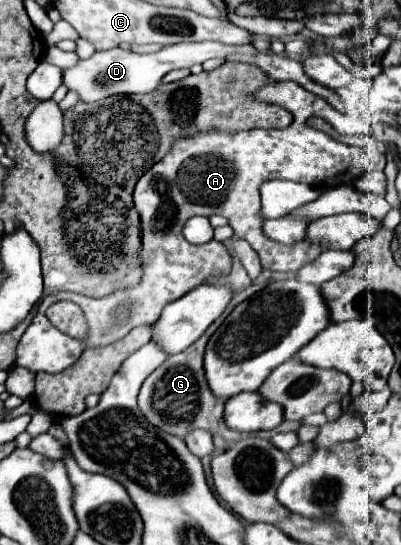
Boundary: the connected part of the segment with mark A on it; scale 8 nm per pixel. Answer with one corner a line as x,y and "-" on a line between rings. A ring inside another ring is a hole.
280,81
280,83
270,83
264,85
262,89
258,89
256,97
264,103
290,103
290,113
294,115
294,121
290,123
290,127
286,129
264,129
264,131
238,131
238,133
222,133
222,131
202,131
198,133
198,137
186,137
182,141
176,141
174,147
170,149
170,153
166,153
166,157
162,161
158,161
152,169
148,169
136,183
134,189
134,205
142,217
142,265
144,265
144,277
140,281
140,285
126,289
126,291
116,291
108,297
101,299
92,299
83,295
76,295
71,292
59,292
43,299
38,307
37,314
28,329
26,329
20,345
18,345
18,359
16,365
28,367
34,373
44,371
44,373
60,373
66,367
70,367
72,363
78,361
80,353
86,347
104,347
110,345
118,339
122,339
126,333
130,333
134,327
138,325
152,325
158,321
164,305
180,299
184,293
192,291
196,285
202,285
208,277
222,277
230,271
232,259
226,251
226,247
218,241
210,241
204,245
192,245
184,239
182,235
182,227
184,223
192,217
192,215
222,215
226,219
230,219
230,225
234,231
238,231
238,235
242,235
246,231
246,241
252,245
252,249
260,255
260,263
264,269
270,271
298,271
302,265
310,261
314,261
322,251
324,245
312,245
310,241
298,241
294,245
282,245
276,241
270,241
264,233
262,233
262,215
260,215
260,201
256,201
256,189
262,185
262,181
268,179
288,179
288,181
298,181
298,183
306,183
306,185
314,185
314,187
336,187
336,185
354,185
354,181
366,173
366,171
374,171
374,169
382,169
384,161
380,159
380,163
374,159
370,159
360,147
350,147
344,143
338,143
334,139
330,139
328,135
323,134
306,124
308,117
338,117
338,113
318,95
306,91
304,87
300,87
294,81
-
60,300
69,300
78,304
82,309
86,319
88,319
88,341
76,341
70,339
67,334
62,333
54,327
45,315
46,309
52,303
-
128,303
130,307
130,315
124,323
116,321
116,307

